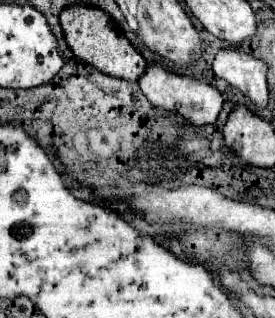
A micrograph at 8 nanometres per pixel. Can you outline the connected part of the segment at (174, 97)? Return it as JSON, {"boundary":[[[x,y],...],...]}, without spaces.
{"boundary":[[[150,65],[146,67],[144,75],[140,77],[140,89],[148,97],[148,101],[154,107],[166,109],[166,111],[178,111],[182,117],[186,117],[192,125],[212,125],[222,109],[222,95],[220,91],[208,83],[208,81],[198,81],[192,77],[182,77],[172,71],[166,71],[162,65]]]}

